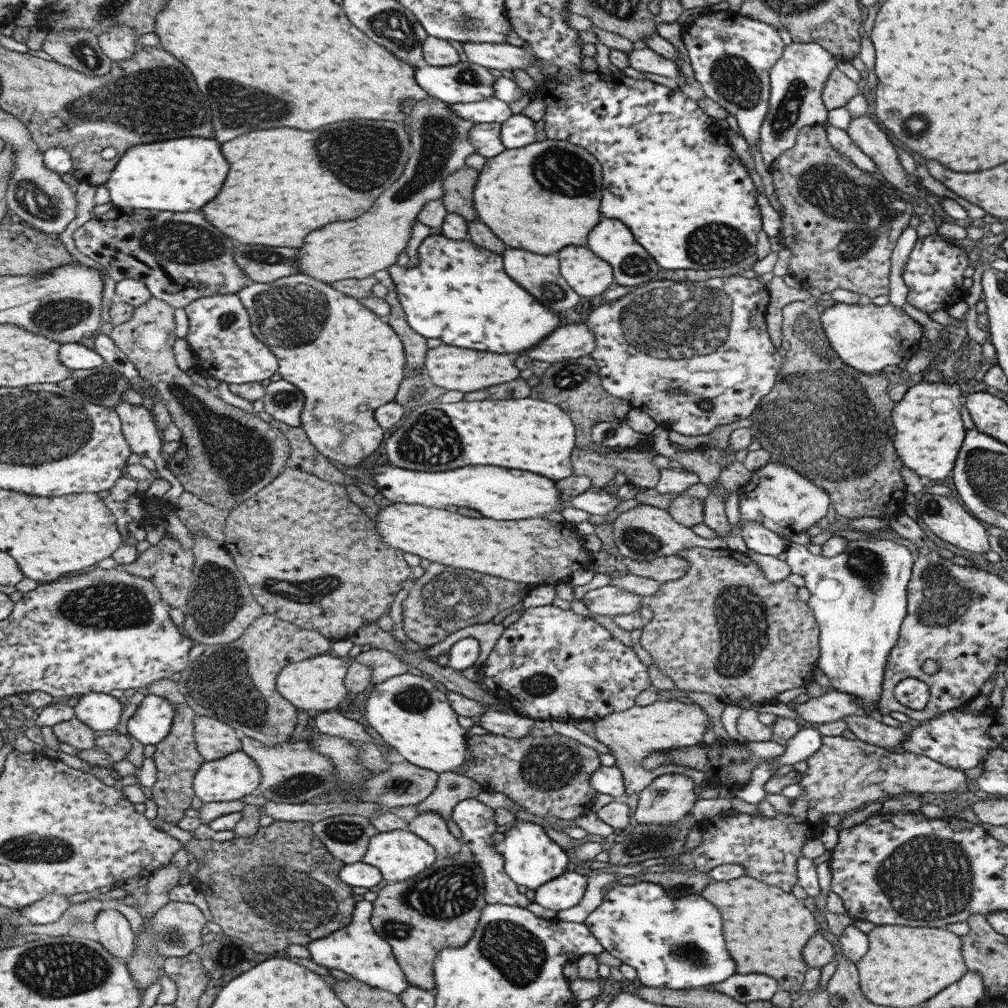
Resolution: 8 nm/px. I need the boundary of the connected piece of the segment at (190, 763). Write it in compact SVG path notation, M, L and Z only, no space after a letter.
M159 679L150 682L145 687L146 694L154 694L166 698L174 704L174 719L169 728L169 733L155 745L155 752L152 758L155 763L156 781L150 786L150 800L157 806L157 814L153 823L163 822L176 825L176 822L183 818L186 810L191 808L191 799L194 796L191 786L195 772L199 770L199 766L205 762L201 754L195 749L195 741L193 741L193 725L192 718L194 712L185 704L183 695L178 691L176 682L170 679Z

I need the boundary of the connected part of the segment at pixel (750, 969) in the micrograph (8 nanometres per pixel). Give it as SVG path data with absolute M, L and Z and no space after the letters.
M741 865L715 866L707 871L707 877L713 883L699 893L721 914L725 950L735 962L735 972L766 974L777 981L781 991L800 990L807 969L800 952L809 937L818 932L813 914L790 892L745 876Z

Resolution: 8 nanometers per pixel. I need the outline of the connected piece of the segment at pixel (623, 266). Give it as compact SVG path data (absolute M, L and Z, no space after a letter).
M601 217L601 222L587 235L585 246L601 261L609 264L609 267L612 268L615 285L631 287L653 280L655 274L659 272L657 264L653 262L653 258L649 258L649 254L637 242L633 242L629 228L623 226L621 222L613 222L613 220L615 218Z

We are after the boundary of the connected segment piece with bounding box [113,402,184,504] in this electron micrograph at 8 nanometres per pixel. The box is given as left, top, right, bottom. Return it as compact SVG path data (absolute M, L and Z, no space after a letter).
M120 402L114 406L115 414L120 420L120 431L123 438L129 447L130 454L138 454L140 457L146 456L154 462L156 476L167 480L170 483L170 488L161 496L161 500L165 503L175 503L175 500L179 497L184 490L180 482L171 474L170 470L165 468L167 462L160 456L159 448L163 443L163 439L160 437L159 428L153 422L152 414L147 411L141 405L133 405L129 403Z

